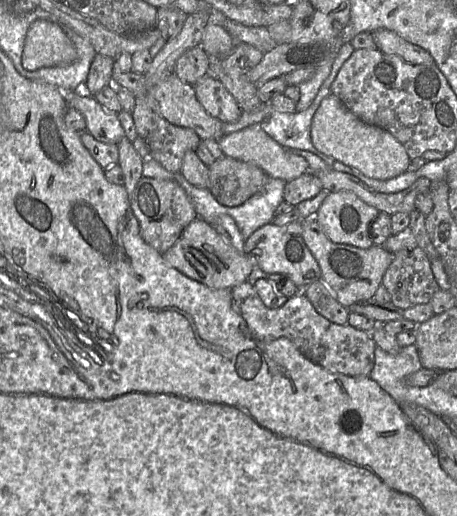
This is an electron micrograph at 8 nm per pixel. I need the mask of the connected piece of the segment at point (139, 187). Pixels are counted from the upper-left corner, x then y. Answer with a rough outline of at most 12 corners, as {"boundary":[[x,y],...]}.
{"boundary":[[141,177],[130,197],[142,238],[160,253],[197,218],[185,190]]}

